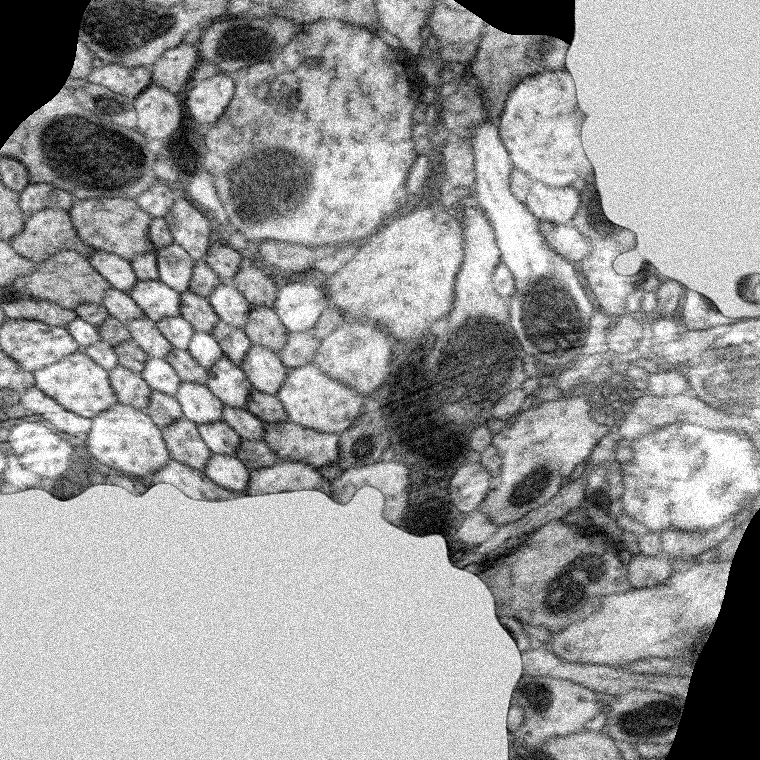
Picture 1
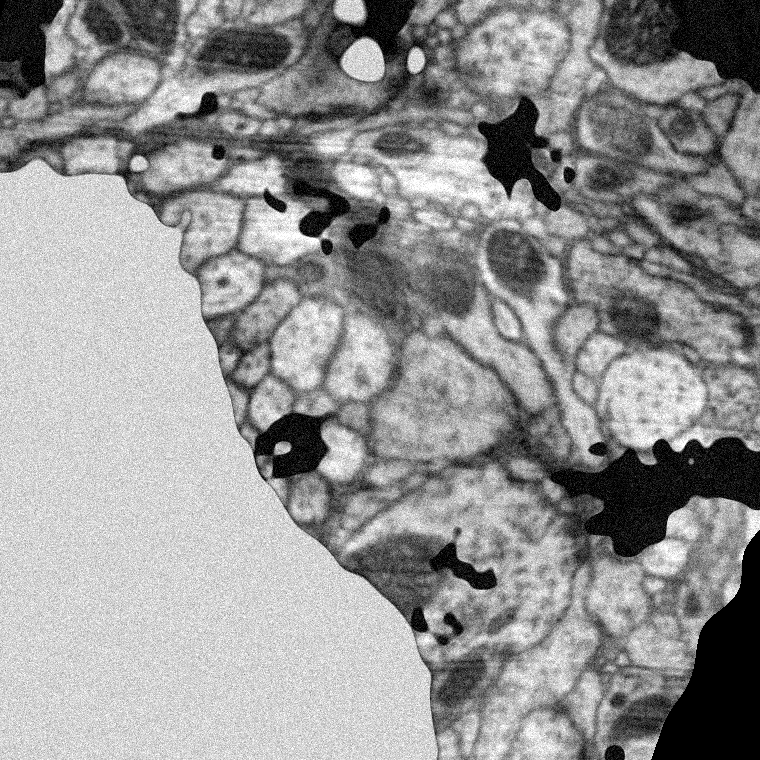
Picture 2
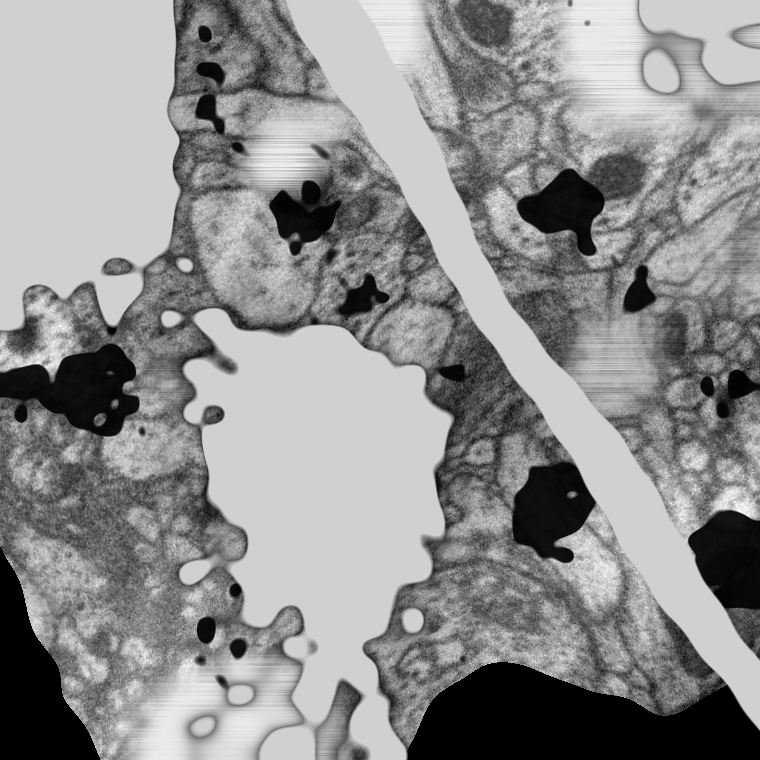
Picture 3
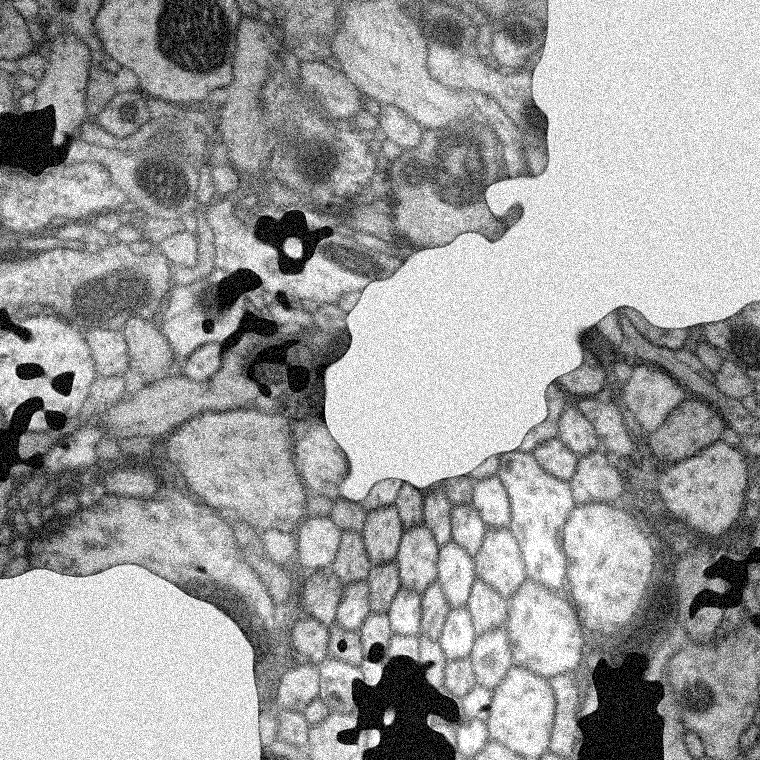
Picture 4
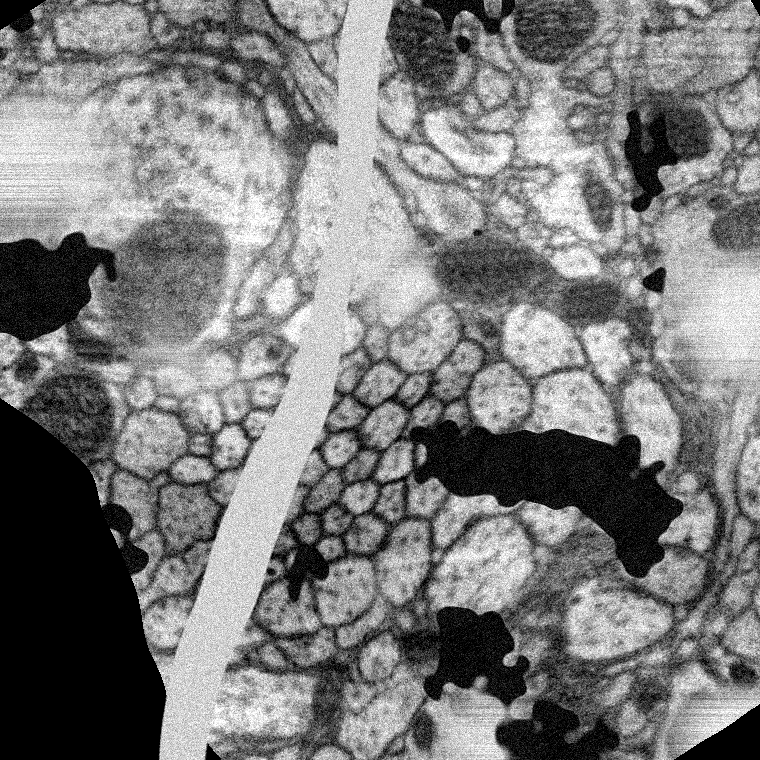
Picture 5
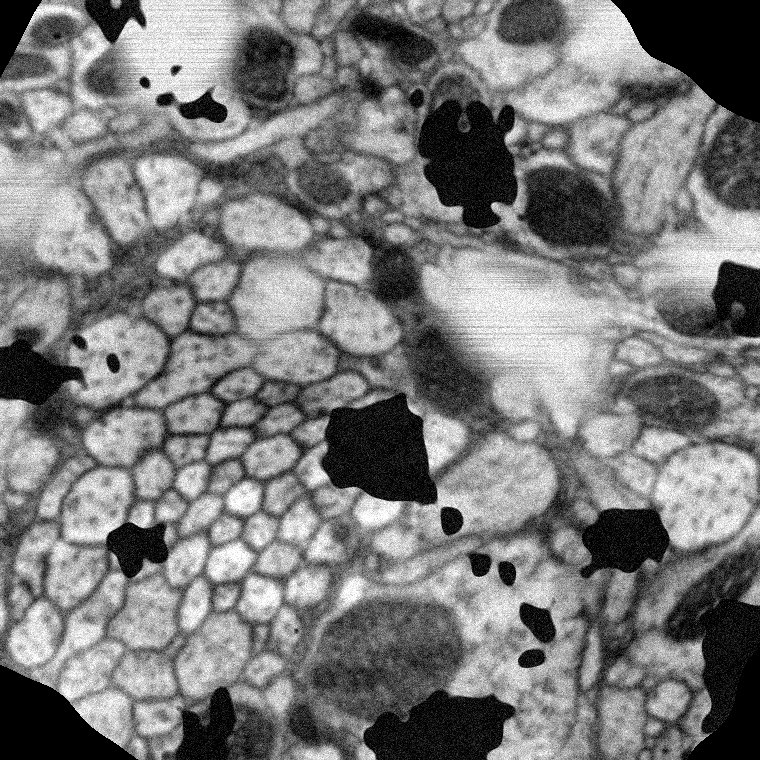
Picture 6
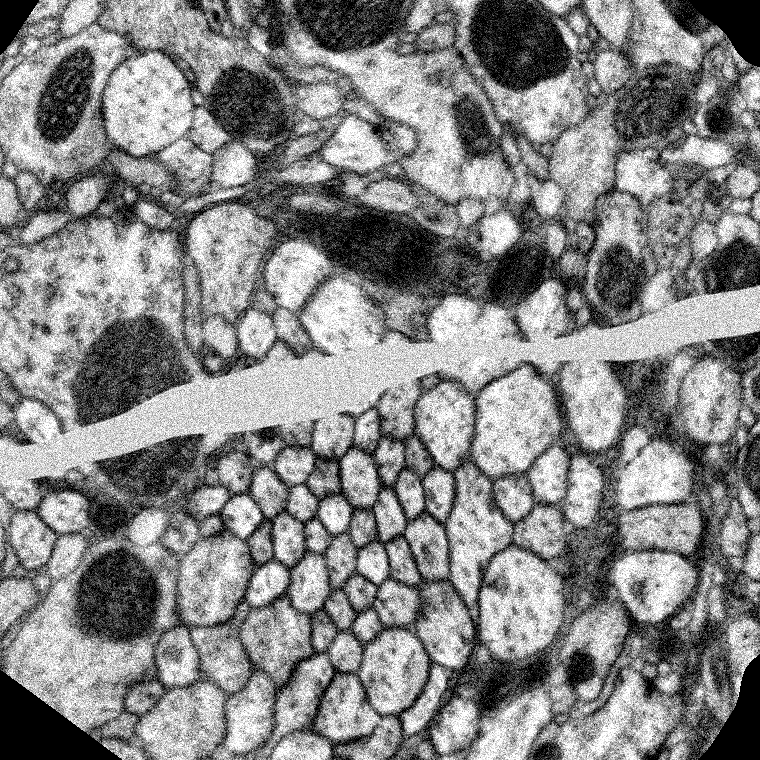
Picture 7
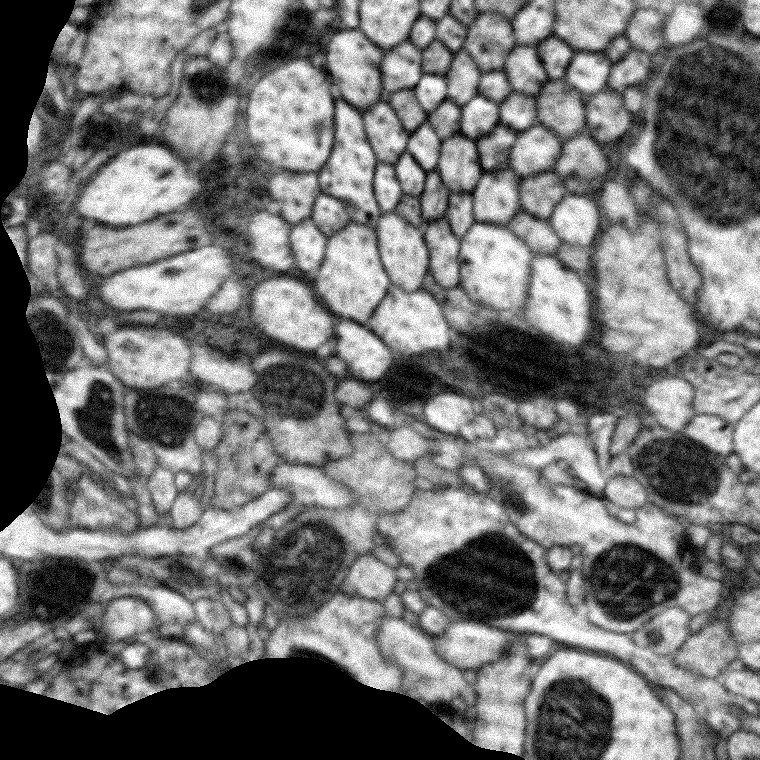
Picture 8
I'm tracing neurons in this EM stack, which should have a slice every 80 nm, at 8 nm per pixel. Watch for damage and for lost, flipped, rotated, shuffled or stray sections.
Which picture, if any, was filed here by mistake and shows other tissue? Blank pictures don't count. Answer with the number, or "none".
3

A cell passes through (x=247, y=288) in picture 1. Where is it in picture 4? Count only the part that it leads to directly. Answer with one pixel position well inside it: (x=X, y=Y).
(x=323, y=594)

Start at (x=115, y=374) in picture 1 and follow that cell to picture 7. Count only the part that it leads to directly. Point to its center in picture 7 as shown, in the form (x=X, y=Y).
(x=395, y=603)

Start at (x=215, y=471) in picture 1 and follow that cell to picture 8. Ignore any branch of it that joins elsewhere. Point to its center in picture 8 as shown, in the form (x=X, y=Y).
(x=386, y=187)

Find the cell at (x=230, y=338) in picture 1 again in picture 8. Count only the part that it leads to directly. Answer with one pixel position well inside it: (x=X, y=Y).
(x=492, y=148)

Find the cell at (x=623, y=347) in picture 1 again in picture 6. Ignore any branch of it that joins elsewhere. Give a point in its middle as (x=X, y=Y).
(x=634, y=352)

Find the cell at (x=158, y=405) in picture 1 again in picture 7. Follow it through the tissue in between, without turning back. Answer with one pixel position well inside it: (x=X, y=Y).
(x=403, y=567)

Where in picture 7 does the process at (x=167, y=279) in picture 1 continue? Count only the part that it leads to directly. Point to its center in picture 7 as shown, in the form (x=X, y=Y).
(x=243, y=516)

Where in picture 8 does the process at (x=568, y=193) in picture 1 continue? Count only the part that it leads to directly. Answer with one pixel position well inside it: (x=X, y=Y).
(x=710, y=431)

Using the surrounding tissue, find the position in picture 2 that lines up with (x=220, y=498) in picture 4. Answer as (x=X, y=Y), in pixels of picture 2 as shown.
(x=457, y=451)

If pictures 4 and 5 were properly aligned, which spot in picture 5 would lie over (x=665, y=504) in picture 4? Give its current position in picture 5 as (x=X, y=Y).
(x=562, y=592)

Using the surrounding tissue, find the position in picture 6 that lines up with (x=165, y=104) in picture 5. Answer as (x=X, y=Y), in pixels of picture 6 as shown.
(x=547, y=678)

